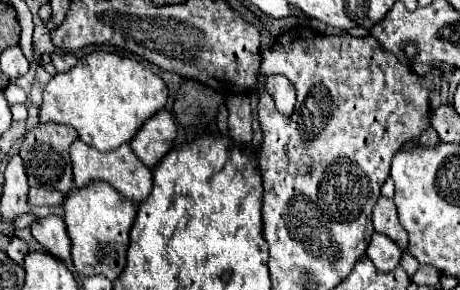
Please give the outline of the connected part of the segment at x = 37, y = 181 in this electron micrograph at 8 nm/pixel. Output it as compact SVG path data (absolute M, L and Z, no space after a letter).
M54 122L38 124L24 136L24 140L20 142L18 154L24 162L24 170L26 170L30 186L58 190L58 192L68 192L72 188L74 176L72 176L72 162L68 156L68 148L74 142L74 138L78 138L78 134L72 126L54 124Z

